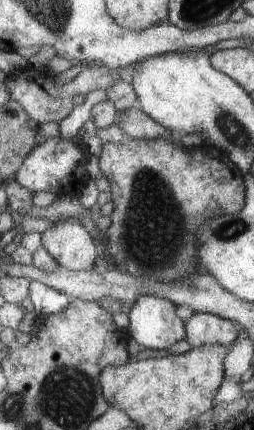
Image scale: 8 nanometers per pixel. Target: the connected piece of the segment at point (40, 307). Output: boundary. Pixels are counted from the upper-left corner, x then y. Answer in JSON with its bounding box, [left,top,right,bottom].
[28,281,72,316]

